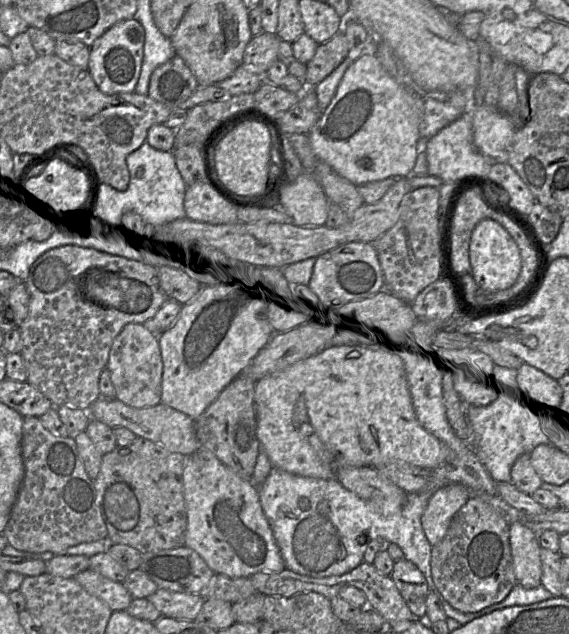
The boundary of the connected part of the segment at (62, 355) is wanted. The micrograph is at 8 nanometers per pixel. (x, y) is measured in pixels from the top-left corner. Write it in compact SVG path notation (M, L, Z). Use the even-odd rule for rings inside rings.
M75 246L54 247L39 258L37 258L29 269L29 275L24 281L29 293L28 315L19 327L21 336L20 355L27 370L27 382L43 393L51 402L52 406L71 406L83 410L88 410L91 404L100 395L99 378L104 369L107 368L111 345L117 335L127 324L142 324L153 319L160 307L168 300L166 295L160 290L157 282L151 278L151 270L135 260L118 258L96 250L90 250Z

